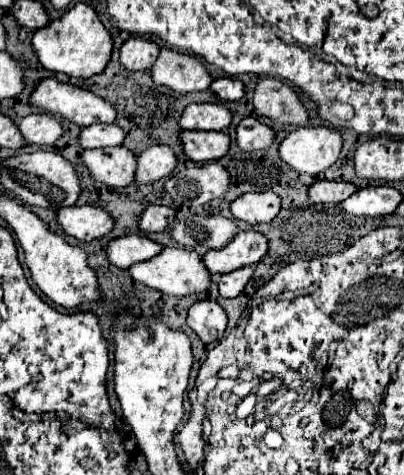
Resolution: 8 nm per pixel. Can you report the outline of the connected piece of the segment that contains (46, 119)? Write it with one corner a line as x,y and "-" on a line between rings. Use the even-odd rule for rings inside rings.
31,113
23,117
19,129
27,141
35,145
53,145
63,135
63,125
49,113

